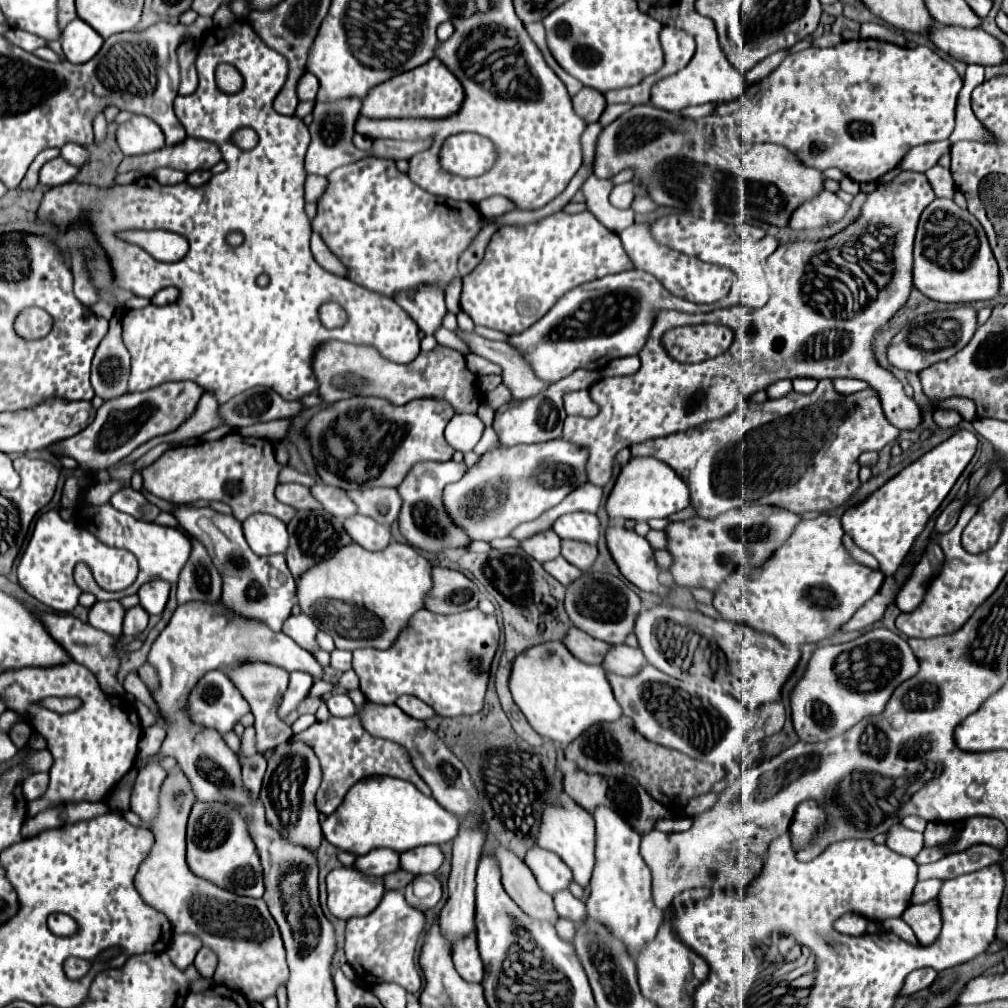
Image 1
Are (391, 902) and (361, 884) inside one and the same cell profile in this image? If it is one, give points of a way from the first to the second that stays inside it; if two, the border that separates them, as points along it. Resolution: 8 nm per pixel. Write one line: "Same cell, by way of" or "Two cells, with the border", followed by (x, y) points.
Two cells, with the border (346, 921), (352, 917), (365, 917), (368, 913), (374, 911), (387, 890)

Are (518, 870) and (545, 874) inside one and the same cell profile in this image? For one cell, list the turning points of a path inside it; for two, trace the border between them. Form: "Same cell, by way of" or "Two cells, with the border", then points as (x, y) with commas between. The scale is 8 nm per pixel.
Two cells, with the border (524, 860), (536, 876), (540, 889), (553, 896)

